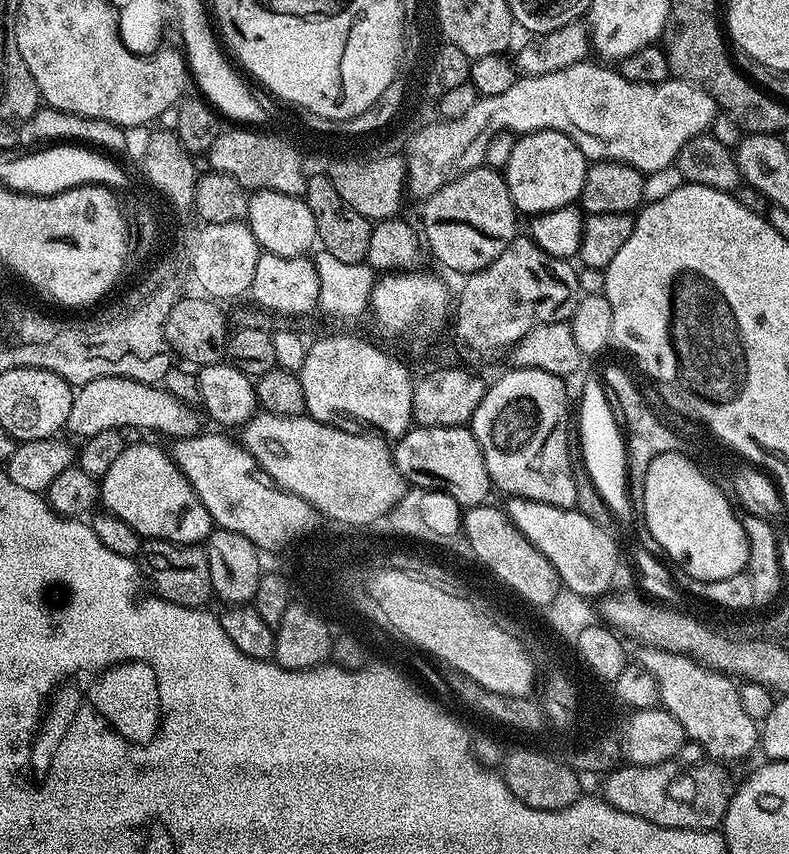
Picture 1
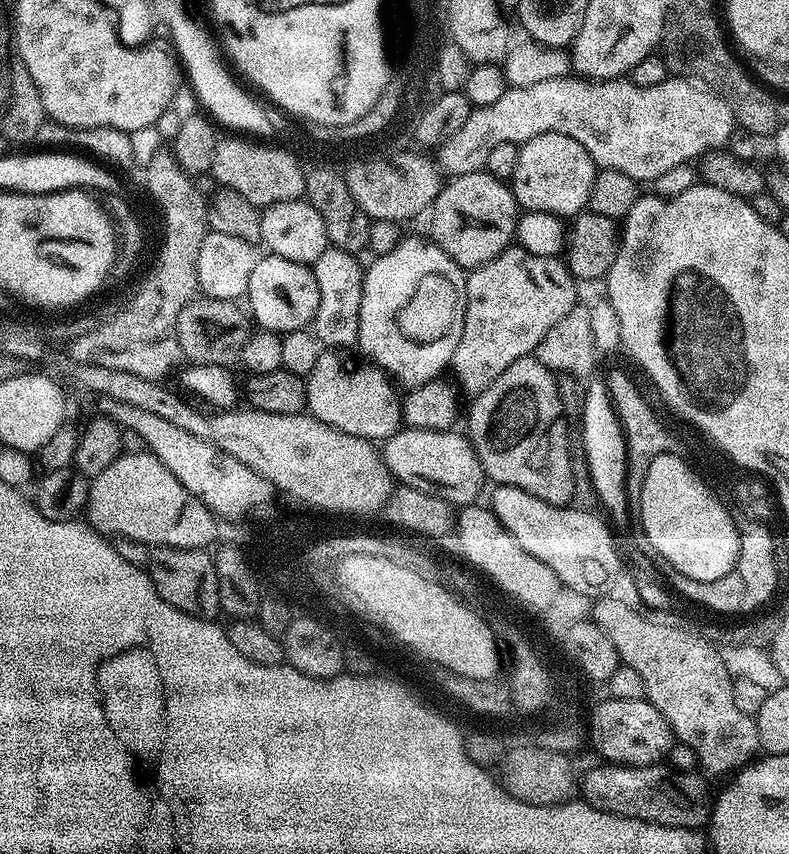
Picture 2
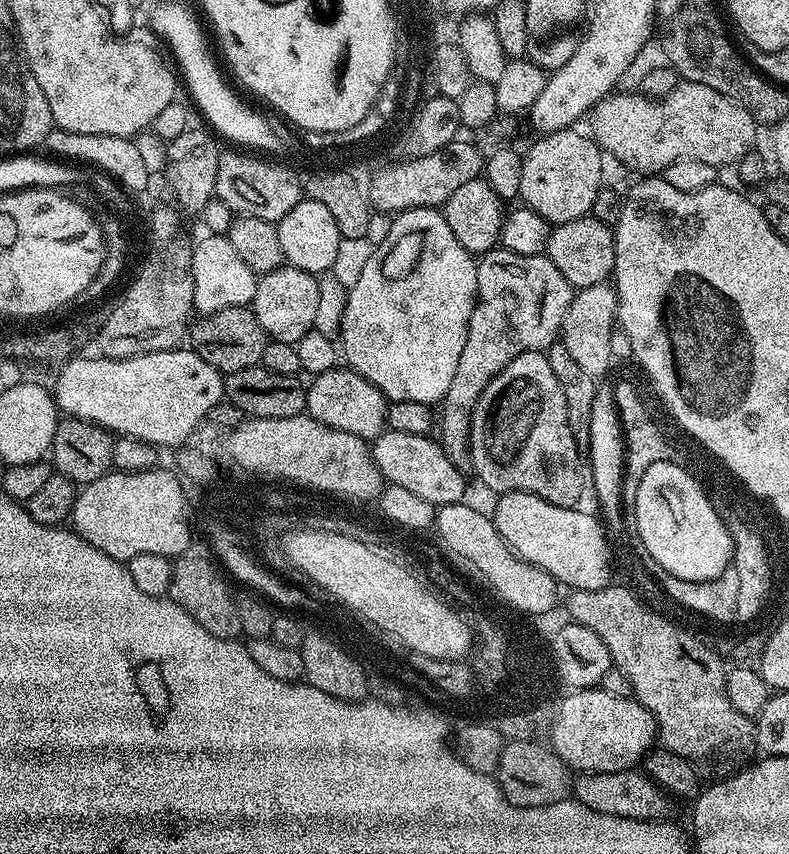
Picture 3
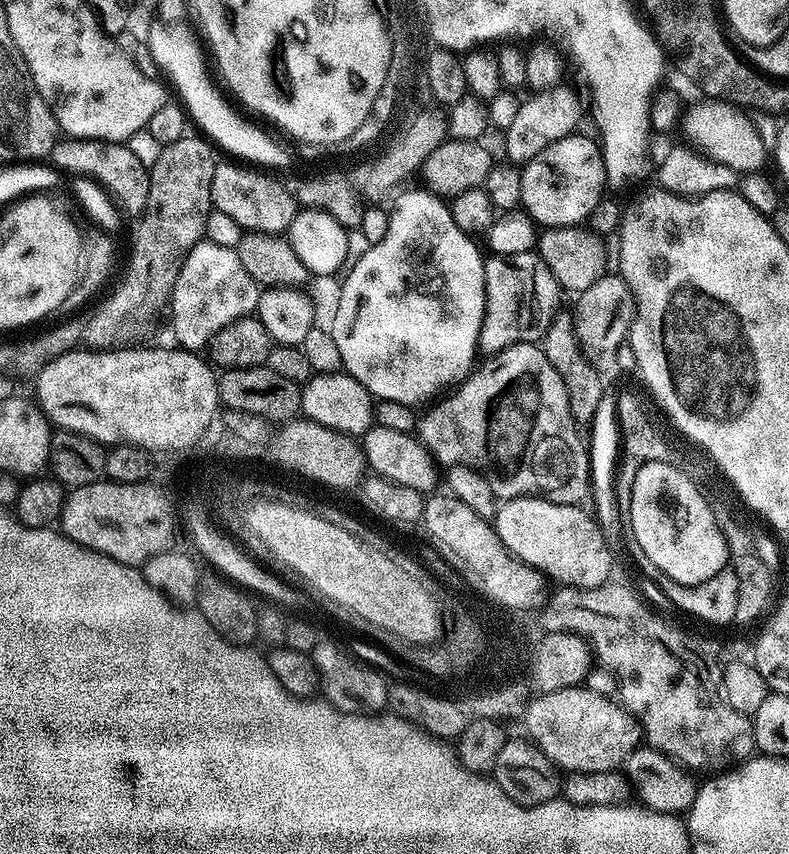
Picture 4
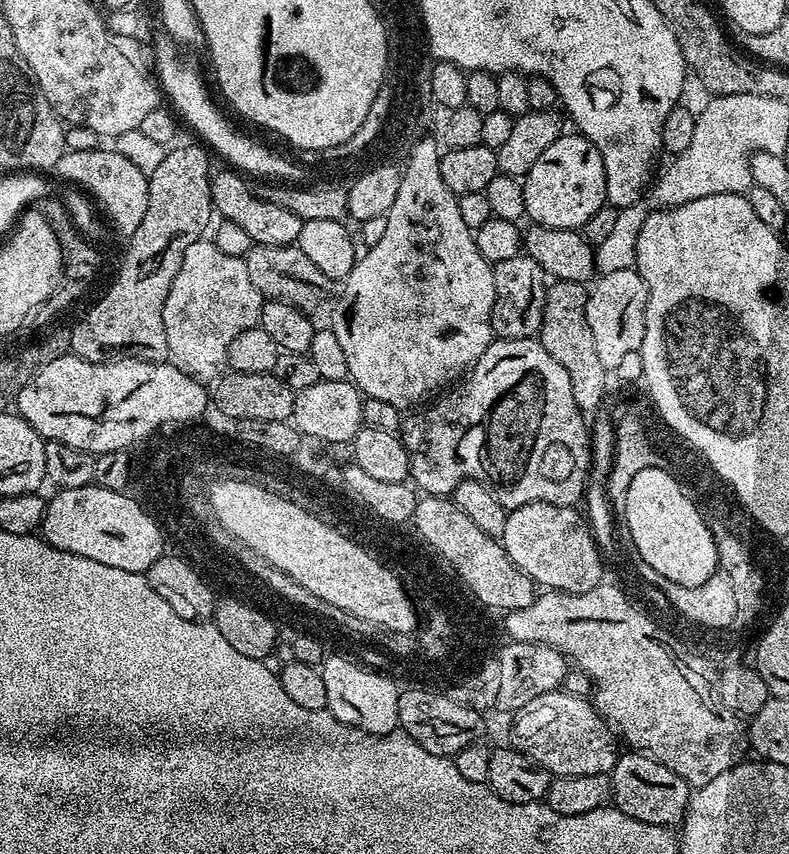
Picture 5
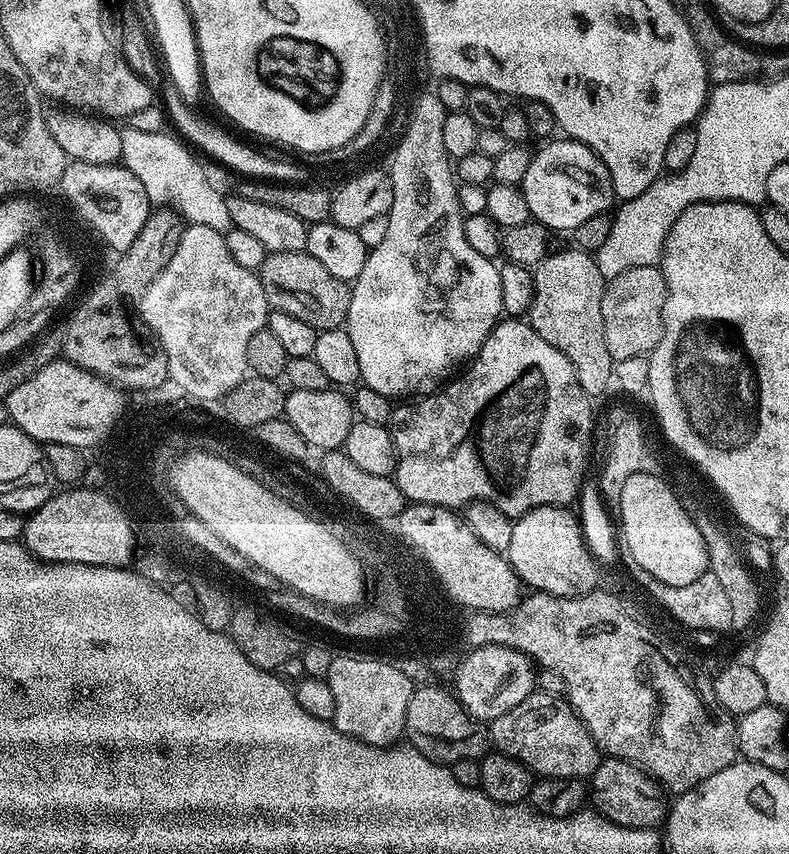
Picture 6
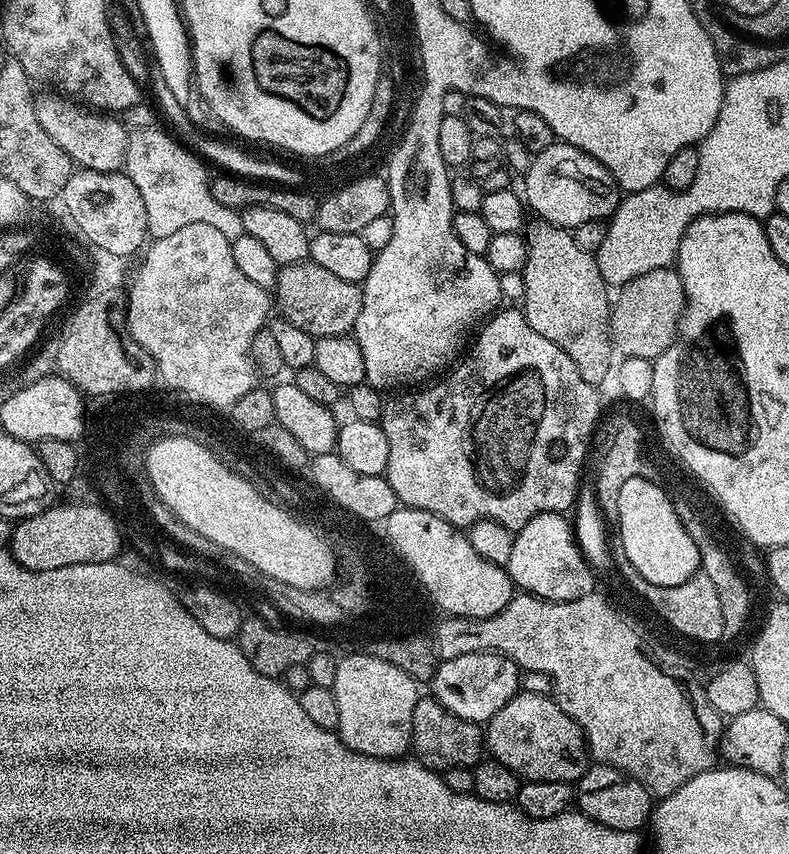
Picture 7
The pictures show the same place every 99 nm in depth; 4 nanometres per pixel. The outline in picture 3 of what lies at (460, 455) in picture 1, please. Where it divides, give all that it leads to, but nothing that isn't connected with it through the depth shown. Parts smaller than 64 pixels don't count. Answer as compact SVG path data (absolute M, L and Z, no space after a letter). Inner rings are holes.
M385 430L371 441L370 447L380 475L388 484L402 486L402 490L410 490L418 494L418 498L426 498L426 502L437 506L459 504L465 499L465 473L455 468L454 463L450 462L442 450L442 446L431 435L415 436Z

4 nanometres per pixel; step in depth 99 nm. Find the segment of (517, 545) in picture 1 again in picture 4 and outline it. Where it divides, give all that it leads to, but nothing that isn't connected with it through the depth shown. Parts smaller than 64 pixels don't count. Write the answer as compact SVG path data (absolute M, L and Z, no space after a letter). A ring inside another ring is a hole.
M429 495L424 502L428 525L432 528L433 535L441 539L446 546L453 548L461 559L465 559L473 567L477 575L485 580L485 588L488 588L497 600L517 606L524 614L530 614L535 608L536 611L543 609L550 592L544 573L512 554L502 542L502 538L498 538L495 523L489 517L479 516L456 496L440 495Z

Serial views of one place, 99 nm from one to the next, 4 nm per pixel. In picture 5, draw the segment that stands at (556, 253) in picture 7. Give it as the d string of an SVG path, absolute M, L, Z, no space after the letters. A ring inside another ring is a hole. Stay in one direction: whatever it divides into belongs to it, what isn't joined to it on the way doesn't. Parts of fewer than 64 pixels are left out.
M563 280L563 281L555 281L554 283L551 283L548 287L548 292L547 292L547 298L546 298L546 306L544 307L543 310L543 324L540 327L540 331L538 333L538 339L540 341L541 346L546 350L548 354L556 362L561 363L562 368L566 370L566 374L569 375L570 377L570 386L573 387L573 397L574 397L574 402L577 403L580 412L584 413L586 416L593 415L594 413L597 413L599 411L598 406L601 404L605 394L606 394L606 384L608 382L608 370L604 366L602 366L602 362L599 361L598 357L598 350L595 349L594 347L594 338L591 337L590 333L590 326L589 323L586 322L586 314L585 314L585 302L587 300L587 289L579 282L579 281L573 281L573 280Z

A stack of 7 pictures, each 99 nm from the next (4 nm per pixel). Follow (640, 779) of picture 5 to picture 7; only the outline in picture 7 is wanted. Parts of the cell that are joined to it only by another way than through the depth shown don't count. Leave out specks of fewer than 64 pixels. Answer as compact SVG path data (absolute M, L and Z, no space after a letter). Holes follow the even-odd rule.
M593 763L581 774L574 784L574 804L581 816L588 816L594 822L610 830L640 832L649 823L654 811L654 797L634 777L627 776L609 764Z

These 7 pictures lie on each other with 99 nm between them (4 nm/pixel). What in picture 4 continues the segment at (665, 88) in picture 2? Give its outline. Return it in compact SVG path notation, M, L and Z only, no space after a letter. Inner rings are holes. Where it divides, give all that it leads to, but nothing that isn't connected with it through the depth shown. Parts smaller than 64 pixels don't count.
M704 98L701 101L689 110L689 124L684 128L685 134L692 139L691 147L709 160L733 168L737 174L761 171L764 168L764 140L752 125L753 117L747 111L737 110L727 100Z

